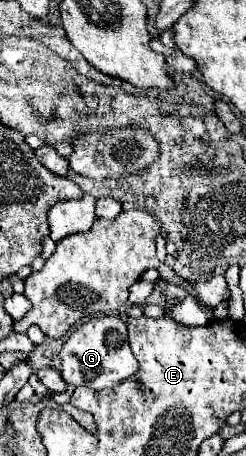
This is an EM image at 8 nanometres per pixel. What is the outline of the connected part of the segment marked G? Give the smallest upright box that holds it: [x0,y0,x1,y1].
[63,315,137,389]

